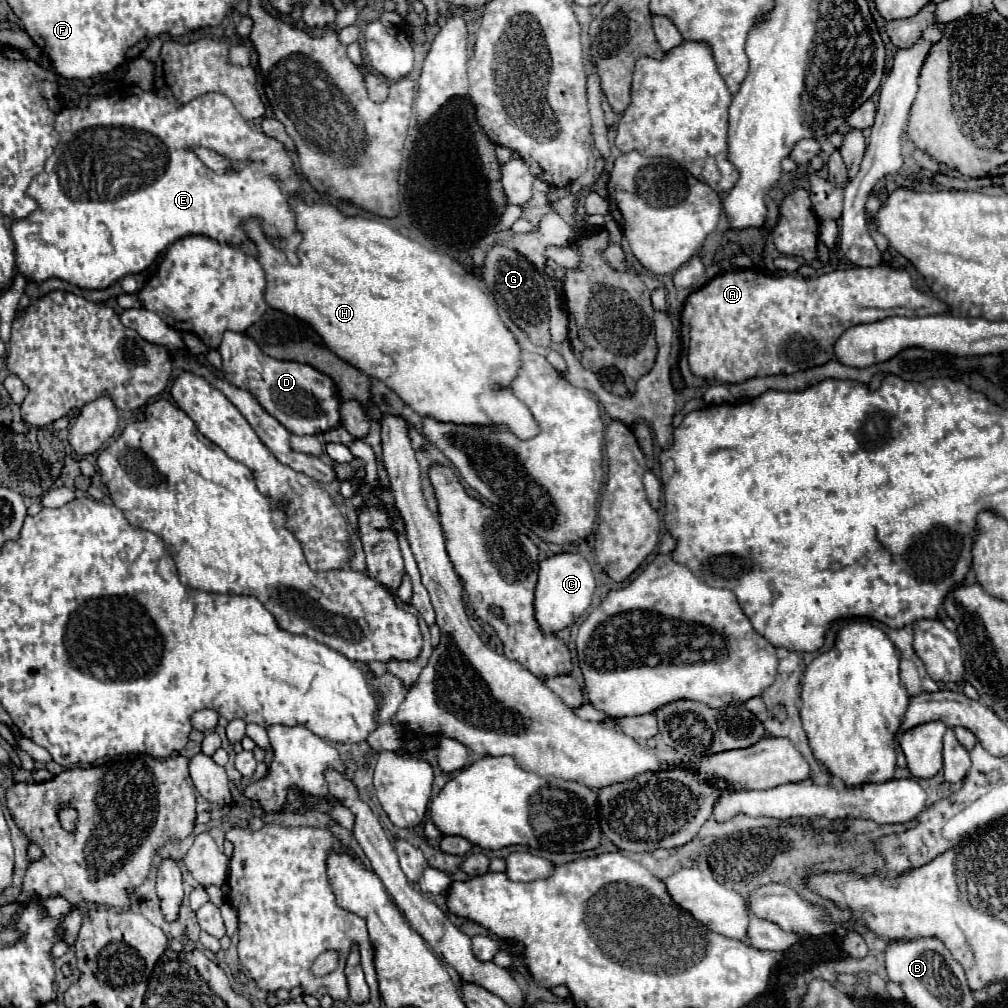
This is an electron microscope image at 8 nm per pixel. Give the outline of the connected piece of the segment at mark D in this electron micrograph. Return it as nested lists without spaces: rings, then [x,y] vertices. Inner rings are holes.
[[[227,331],[219,345],[219,353],[223,359],[223,377],[231,385],[253,393],[263,409],[267,409],[267,413],[271,413],[289,433],[319,435],[339,427],[341,399],[337,385],[331,381],[329,375],[311,369],[311,365],[267,357],[245,333]]]

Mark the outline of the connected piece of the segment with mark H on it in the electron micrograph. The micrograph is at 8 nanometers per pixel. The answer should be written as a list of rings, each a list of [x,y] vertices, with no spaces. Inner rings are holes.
[[[293,199],[291,207],[297,213],[297,229],[303,235],[303,241],[297,247],[299,265],[291,265],[287,261],[285,253],[279,251],[279,249],[275,249],[269,243],[269,239],[261,231],[259,219],[251,219],[245,225],[247,235],[251,237],[251,241],[259,249],[259,263],[263,265],[265,277],[267,277],[265,299],[267,299],[267,303],[273,309],[309,323],[319,333],[319,337],[325,341],[325,345],[331,351],[335,351],[343,361],[347,361],[353,367],[361,369],[369,377],[377,377],[379,381],[383,381],[391,391],[395,391],[403,399],[405,405],[409,405],[421,417],[433,417],[435,421],[455,423],[455,425],[505,425],[519,439],[531,439],[531,437],[535,437],[539,433],[539,425],[531,417],[531,411],[527,409],[527,405],[523,405],[523,401],[519,401],[511,393],[511,381],[517,377],[517,373],[521,369],[521,347],[517,343],[517,337],[511,333],[511,329],[501,321],[499,311],[497,311],[499,307],[482,279],[479,279],[472,271],[465,269],[457,259],[453,259],[453,257],[449,257],[445,253],[439,253],[439,251],[429,251],[427,247],[419,245],[417,241],[411,241],[409,237],[405,237],[399,231],[391,229],[383,221],[365,219],[365,217],[345,217],[345,215],[341,215],[341,211],[337,207],[333,207],[329,203],[307,205],[303,199]]]

